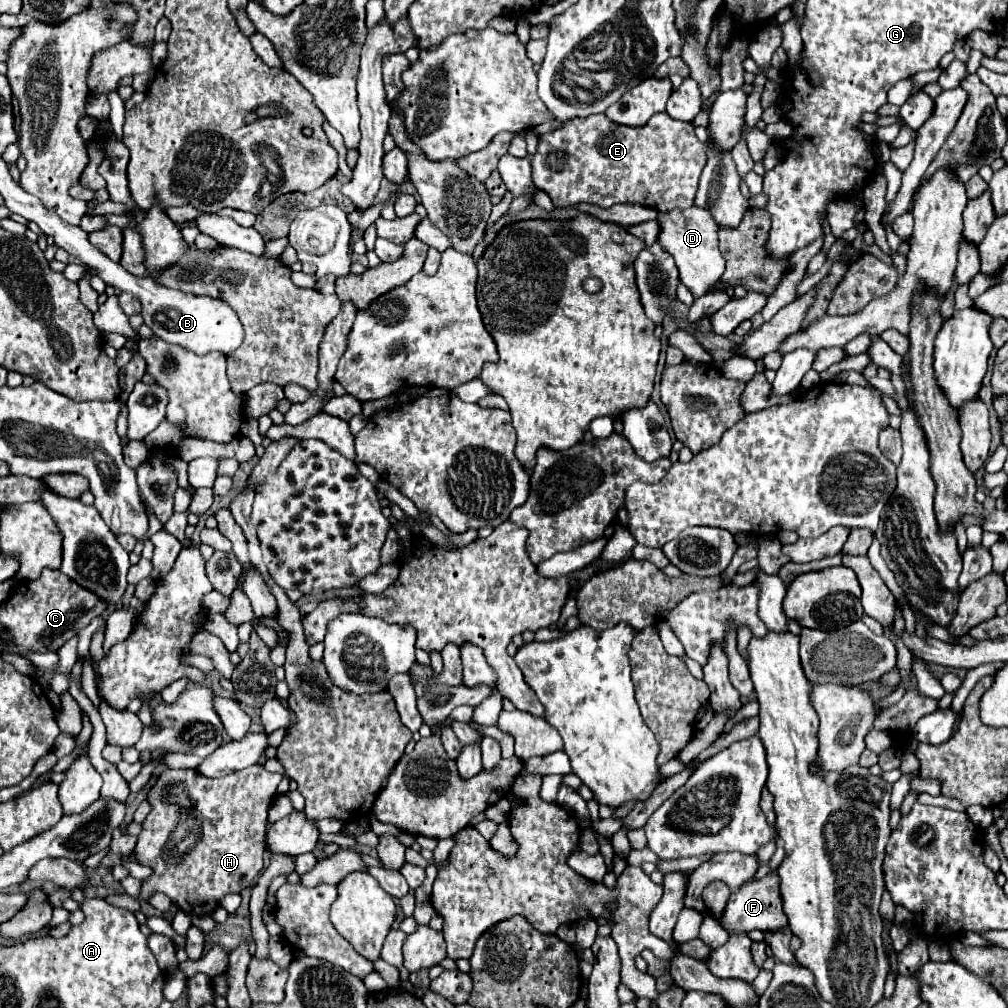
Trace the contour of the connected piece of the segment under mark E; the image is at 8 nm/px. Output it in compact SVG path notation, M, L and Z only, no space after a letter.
M657 113L643 127L625 127L609 121L605 115L573 117L561 123L559 129L539 137L537 153L531 157L535 187L549 193L557 207L571 207L575 203L593 203L611 207L617 203L639 203L657 211L687 209L693 205L699 175L707 161L707 145L697 139L693 125L675 121L667 113Z

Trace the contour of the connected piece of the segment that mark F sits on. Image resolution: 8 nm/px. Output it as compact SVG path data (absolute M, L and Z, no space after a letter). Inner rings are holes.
M769 873L761 879L751 879L745 885L741 885L729 897L729 903L727 903L719 923L727 931L745 931L745 933L753 931L753 929L769 933L769 931L779 931L779 929L787 927L787 915L783 913L783 899L779 897L779 875Z

